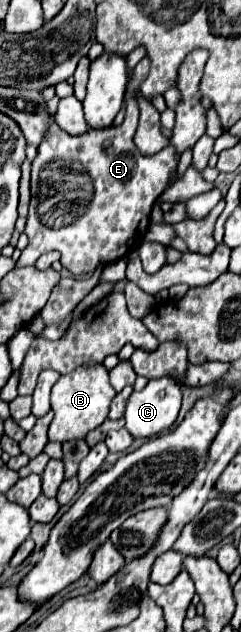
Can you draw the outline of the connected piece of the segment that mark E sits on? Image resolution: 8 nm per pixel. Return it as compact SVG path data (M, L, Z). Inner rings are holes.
M195 49L185 57L183 65L179 67L177 89L179 89L181 99L175 109L177 113L175 129L169 139L169 145L155 155L141 155L133 143L133 135L139 121L139 109L131 93L125 95L127 113L125 113L123 125L119 127L89 129L87 133L73 137L73 135L67 135L57 125L49 125L47 137L43 137L43 141L39 143L37 157L31 161L31 203L29 203L29 215L27 215L27 225L25 225L25 235L29 237L29 245L23 249L17 261L17 267L33 265L47 251L59 251L63 267L69 269L75 277L79 277L79 275L93 273L97 265L113 263L125 257L135 247L139 247L139 243L145 237L145 229L149 225L153 203L169 187L179 155L187 149L193 149L193 145L205 133L207 109L201 103L203 95L199 91L199 81L203 77L203 67L205 67L207 57L209 53L205 49Z

